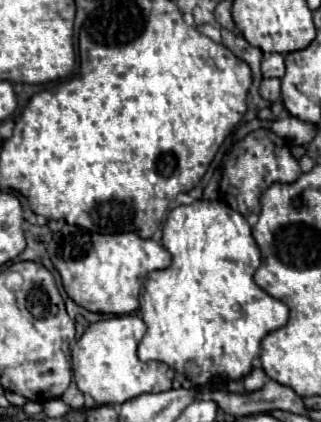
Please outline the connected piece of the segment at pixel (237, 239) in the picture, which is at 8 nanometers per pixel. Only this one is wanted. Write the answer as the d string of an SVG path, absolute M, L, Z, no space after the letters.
M198 199L190 205L178 205L168 213L162 245L172 253L172 265L164 271L152 271L146 279L140 311L148 331L138 345L138 357L168 363L168 367L176 373L182 371L192 383L208 383L212 375L240 379L250 373L252 361L260 355L262 337L286 325L288 307L254 283L254 271L260 265L260 249L248 221L220 199Z

